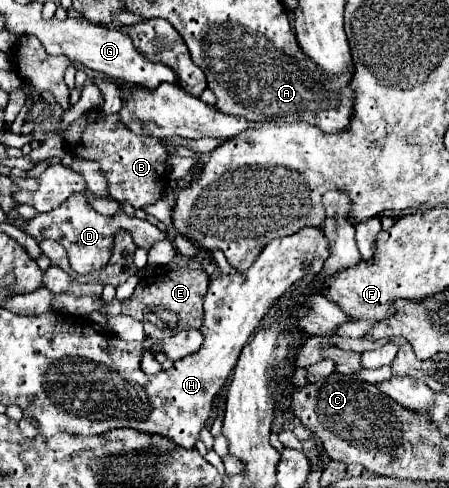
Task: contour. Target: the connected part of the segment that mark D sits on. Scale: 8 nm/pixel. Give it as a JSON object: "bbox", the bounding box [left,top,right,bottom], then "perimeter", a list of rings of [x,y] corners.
{"bbox":[24,192,166,274],"perimeter":[[[82,192],[72,194],[58,208],[50,210],[46,214],[38,214],[36,218],[28,220],[28,224],[24,226],[24,232],[34,236],[38,242],[42,238],[58,240],[68,252],[72,252],[72,268],[78,274],[90,274],[90,272],[96,272],[96,270],[100,270],[100,268],[104,268],[108,264],[114,234],[118,230],[122,230],[122,228],[126,228],[134,236],[134,242],[136,242],[138,248],[150,248],[156,240],[162,240],[166,236],[156,226],[152,226],[148,220],[140,220],[136,216],[132,218],[132,216],[126,216],[124,212],[120,212],[120,214],[116,214],[112,218],[94,212],[94,208],[88,204],[88,200],[84,198]]]}

